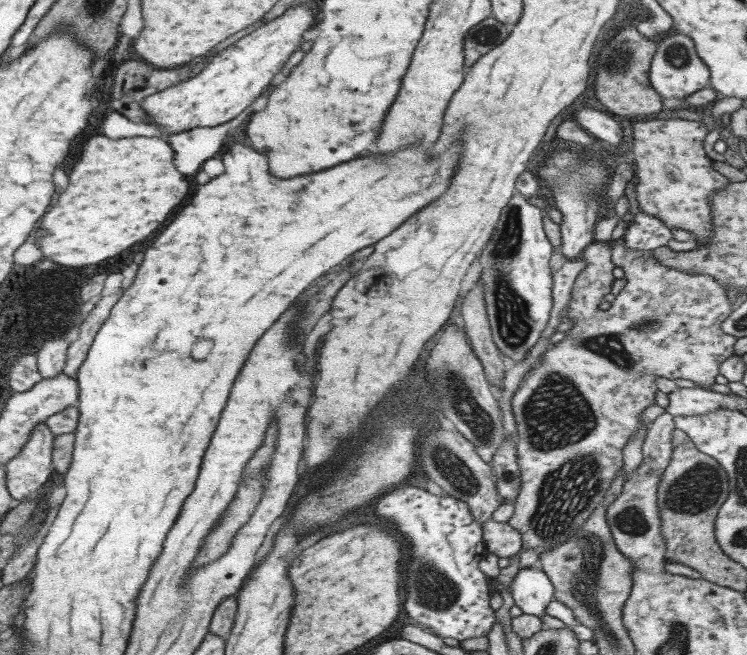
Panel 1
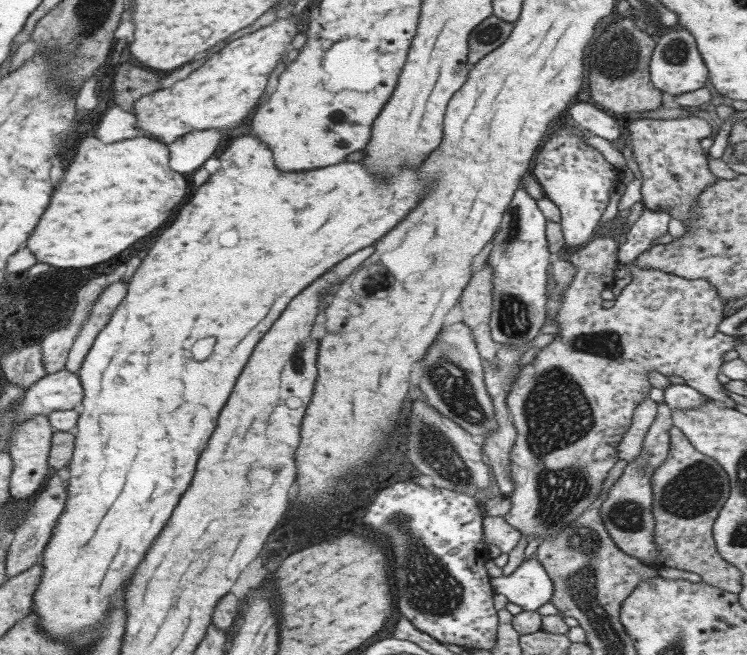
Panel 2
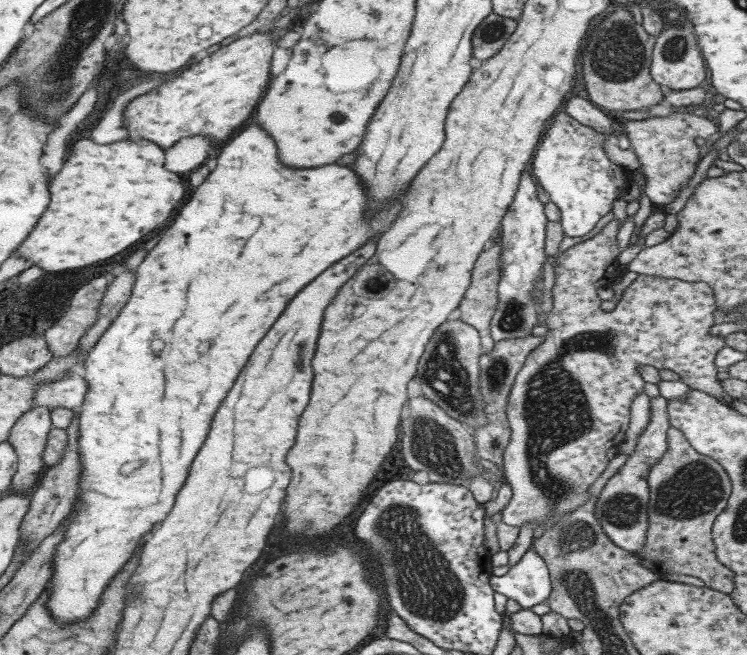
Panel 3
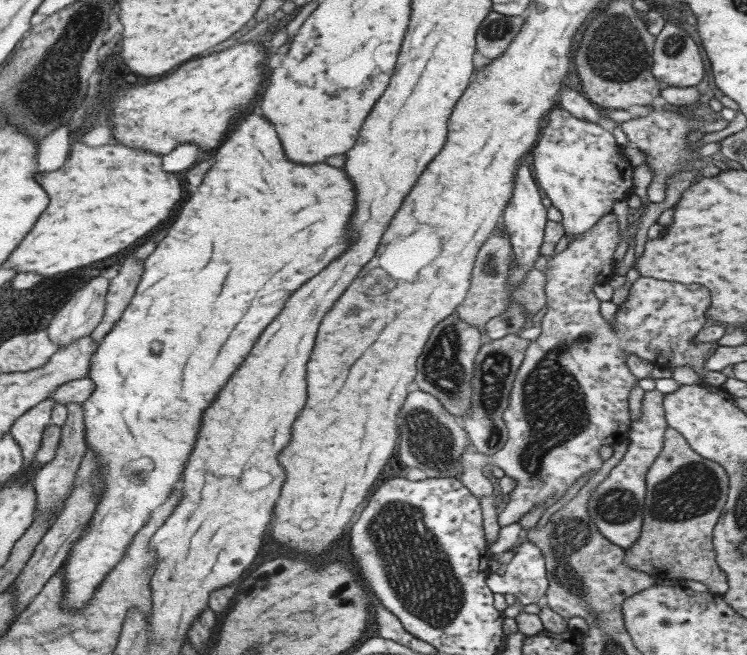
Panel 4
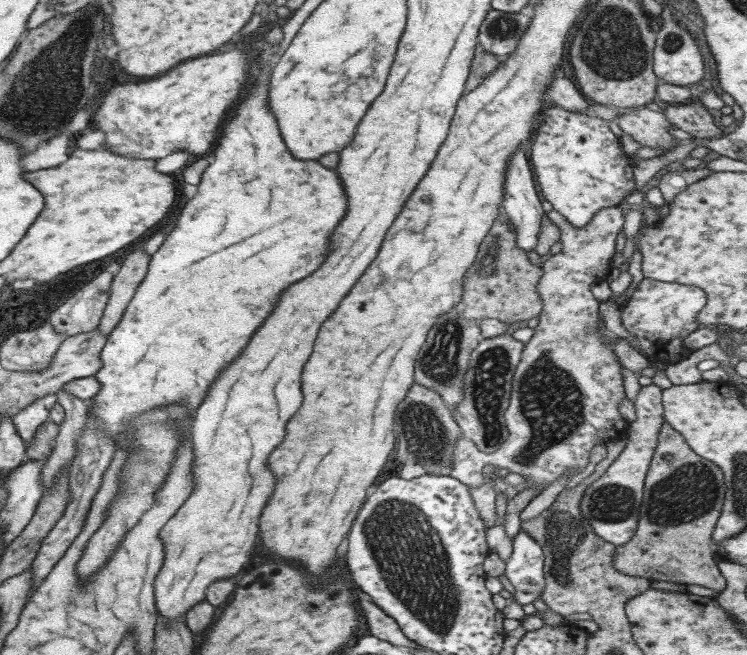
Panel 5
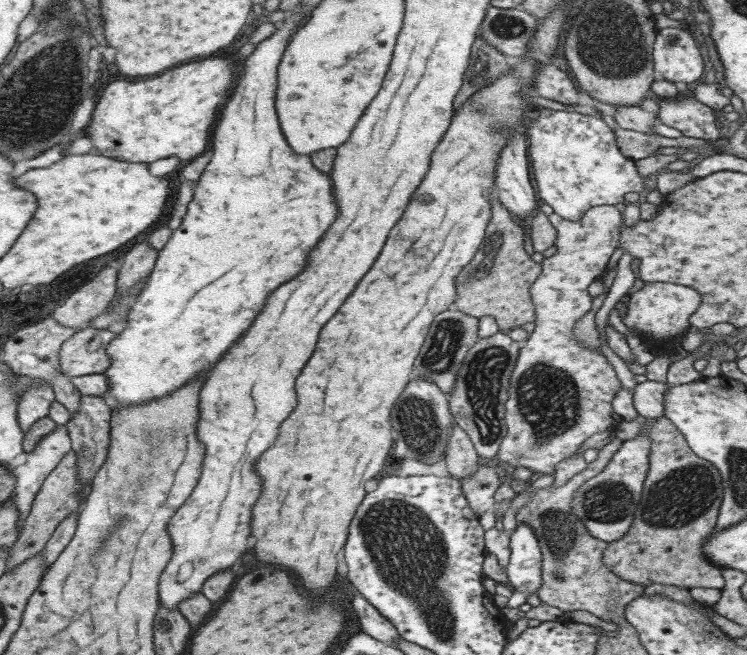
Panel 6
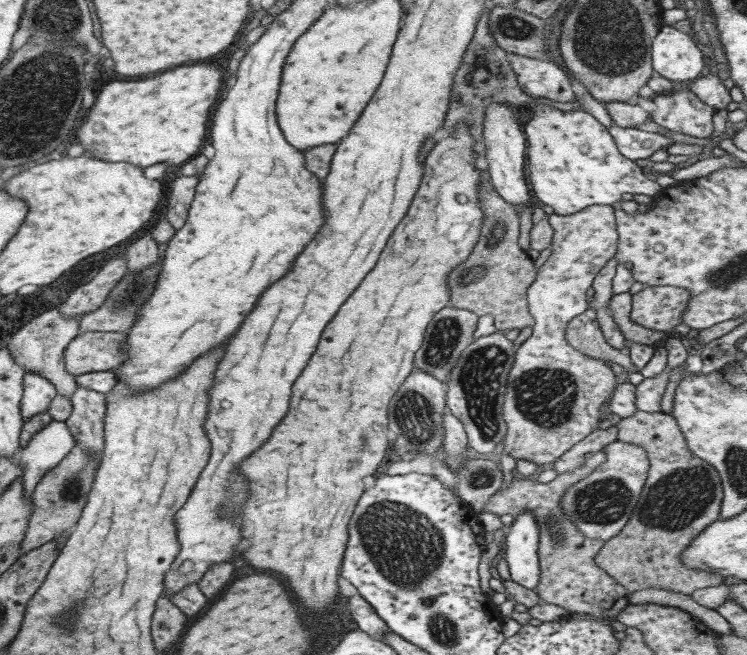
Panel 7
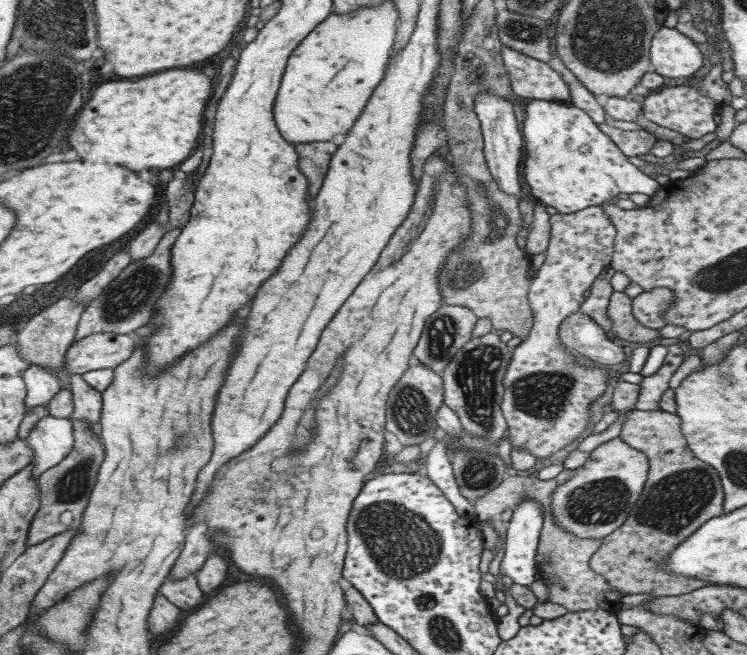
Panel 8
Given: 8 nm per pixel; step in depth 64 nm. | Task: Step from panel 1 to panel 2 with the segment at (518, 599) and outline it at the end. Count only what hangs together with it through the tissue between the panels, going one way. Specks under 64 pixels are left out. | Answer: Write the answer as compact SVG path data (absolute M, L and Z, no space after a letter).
M533 557L523 560L509 576L490 578L490 586L493 594L502 594L508 602L517 604L526 612L536 612L552 596L552 583Z

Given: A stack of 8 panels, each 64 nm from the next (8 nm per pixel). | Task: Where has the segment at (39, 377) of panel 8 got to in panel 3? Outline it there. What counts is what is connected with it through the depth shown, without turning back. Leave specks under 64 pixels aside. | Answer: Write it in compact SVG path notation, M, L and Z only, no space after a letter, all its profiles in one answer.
M35 406L25 411L10 428L6 440L17 456L17 470L9 488L13 492L29 493L43 474L46 464L41 452L51 427L50 411L45 406Z

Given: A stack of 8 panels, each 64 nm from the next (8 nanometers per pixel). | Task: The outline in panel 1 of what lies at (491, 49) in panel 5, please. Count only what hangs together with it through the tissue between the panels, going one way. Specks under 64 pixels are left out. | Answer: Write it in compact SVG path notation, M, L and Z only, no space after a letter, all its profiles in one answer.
M492 16L471 27L463 38L464 66L471 66L482 54L499 45L510 29Z

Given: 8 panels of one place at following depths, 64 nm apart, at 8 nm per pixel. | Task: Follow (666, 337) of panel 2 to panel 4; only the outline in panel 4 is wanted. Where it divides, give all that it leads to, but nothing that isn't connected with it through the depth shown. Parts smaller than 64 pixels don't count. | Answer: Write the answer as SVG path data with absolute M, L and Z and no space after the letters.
M610 211L583 234L563 234L569 239L566 248L553 254L546 262L543 286L546 312L537 324L540 334L531 340L523 353L502 414L508 436L495 454L484 458L487 464L498 466L507 478L515 480L509 501L497 515L498 529L518 522L533 506L543 506L543 510L547 510L565 494L565 490L569 490L573 482L601 468L601 446L612 446L626 439L631 422L627 398L638 381L625 365L625 358L629 354L668 369L689 366L699 376L696 385L708 385L702 381L707 372L703 364L719 346L717 341L699 342L695 340L695 334L709 323L705 317L705 310L709 308L709 289L698 284L686 285L640 276L629 287L625 300L618 304L612 324L607 323L599 313L600 301L591 288L612 276L615 263L611 256L619 242L617 230L618 222Z

